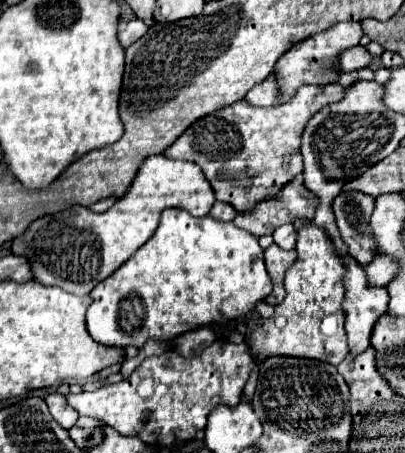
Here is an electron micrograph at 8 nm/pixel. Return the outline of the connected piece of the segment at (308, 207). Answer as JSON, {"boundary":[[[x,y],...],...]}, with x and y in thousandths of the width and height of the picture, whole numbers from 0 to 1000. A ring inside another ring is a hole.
{"boundary":[[[733,386],[719,408],[704,408],[689,439],[635,453],[620,470],[580,479],[580,497],[615,510],[630,523],[669,519],[689,497],[723,492],[728,483],[773,483],[783,457],[783,435],[743,408],[743,386]]]}

